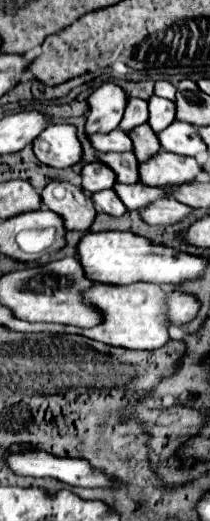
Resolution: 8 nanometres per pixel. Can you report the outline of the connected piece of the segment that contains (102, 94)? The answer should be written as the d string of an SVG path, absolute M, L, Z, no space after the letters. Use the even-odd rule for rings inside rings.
M105 82L89 96L89 114L87 114L87 132L111 132L119 126L125 106L127 106L127 92L115 84Z

